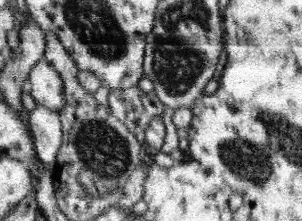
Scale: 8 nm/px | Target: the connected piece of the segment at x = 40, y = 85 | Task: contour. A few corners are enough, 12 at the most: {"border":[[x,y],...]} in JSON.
{"border":[[42,59],[30,76],[37,105],[56,112],[66,107],[65,82]]}

